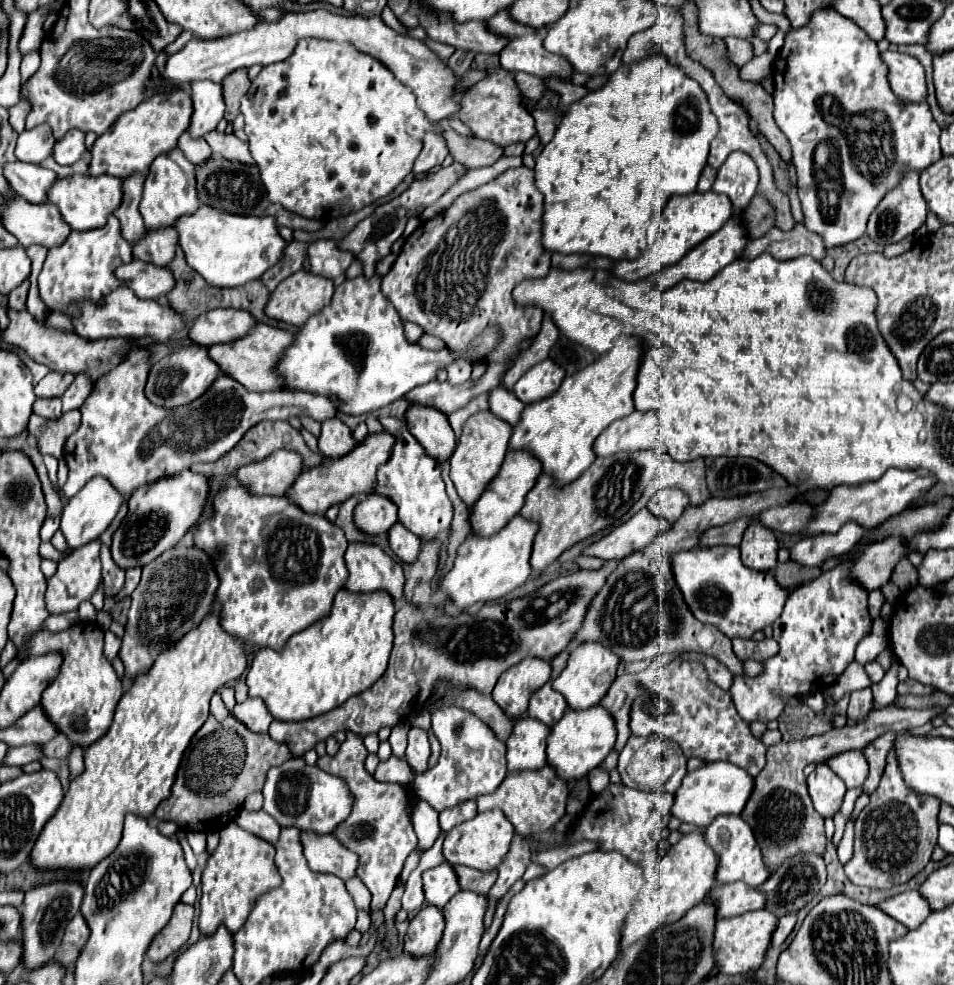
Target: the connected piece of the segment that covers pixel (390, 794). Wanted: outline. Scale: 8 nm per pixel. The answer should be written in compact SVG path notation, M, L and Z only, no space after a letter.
M346 735L346 741L340 745L340 751L334 757L328 757L328 755L320 757L316 765L332 775L342 777L354 795L352 813L346 819L346 823L342 823L342 827L338 827L338 831L334 831L334 837L344 847L348 847L350 851L354 851L360 857L358 877L372 893L370 909L380 911L380 909L384 909L392 889L396 887L396 877L400 875L406 857L416 847L416 835L414 835L414 827L406 815L406 807L408 807L406 787L396 785L396 783L380 783L372 775L368 775L364 769L366 755L368 755L368 751L366 751L362 739L358 739L358 735Z

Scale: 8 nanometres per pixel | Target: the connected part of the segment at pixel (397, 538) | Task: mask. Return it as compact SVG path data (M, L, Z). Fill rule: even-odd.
M396 523L396 525L388 531L388 541L390 541L390 549L394 551L394 555L396 555L402 563L412 563L412 561L416 561L422 543L418 543L418 537L410 535L410 531L406 531L400 523Z

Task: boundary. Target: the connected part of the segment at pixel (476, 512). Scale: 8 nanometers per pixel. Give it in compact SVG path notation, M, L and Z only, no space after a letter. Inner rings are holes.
M508 451L500 473L494 477L494 485L488 487L482 493L482 497L476 501L476 505L472 507L472 513L470 513L472 533L480 533L484 537L494 535L514 515L518 515L524 505L526 493L534 487L540 473L542 473L542 463L538 463L538 459L534 459L534 455L530 455L528 451Z

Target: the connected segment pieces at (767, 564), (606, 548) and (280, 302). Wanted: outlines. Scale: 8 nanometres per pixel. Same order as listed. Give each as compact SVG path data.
M752 523L740 543L742 563L752 571L774 571L778 541L760 523Z
M640 509L632 519L628 519L624 525L616 527L608 535L604 535L600 541L588 545L582 555L588 557L600 557L602 561L612 559L624 559L626 555L646 547L654 535L670 529L670 525L664 519L658 519L650 515L646 509Z
M298 271L286 277L272 293L266 303L266 317L278 319L296 327L302 327L306 319L326 307L334 295L330 279Z

